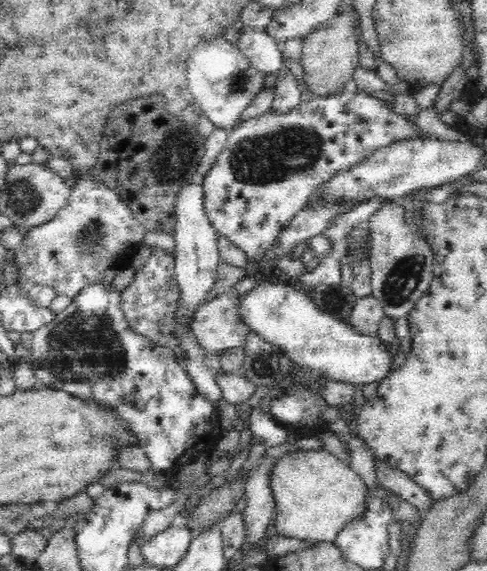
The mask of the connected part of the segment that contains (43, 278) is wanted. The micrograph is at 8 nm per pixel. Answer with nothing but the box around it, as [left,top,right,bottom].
[16,174,145,298]

